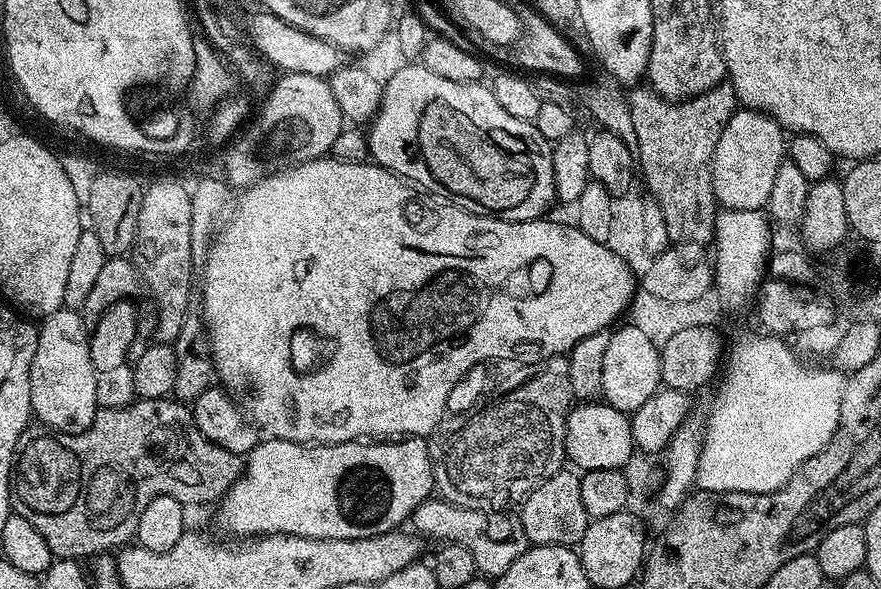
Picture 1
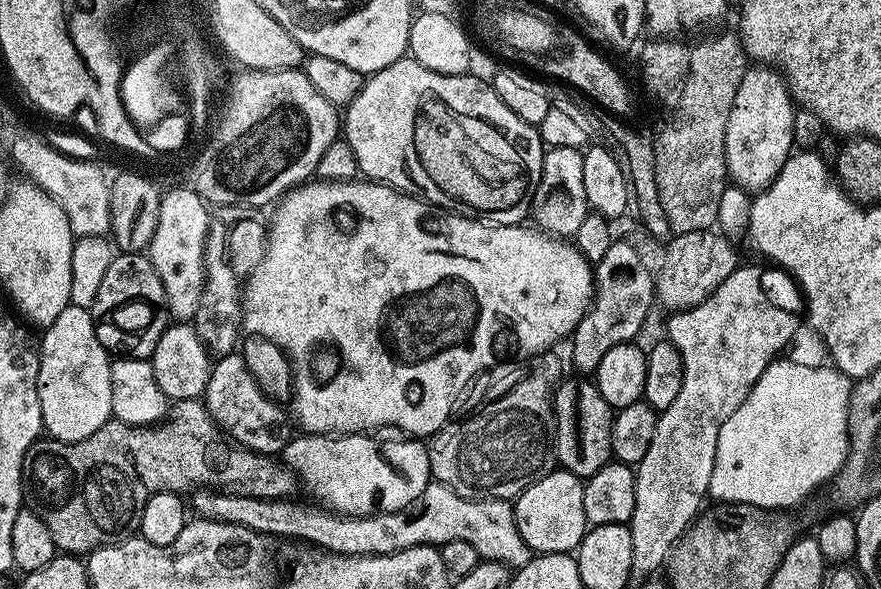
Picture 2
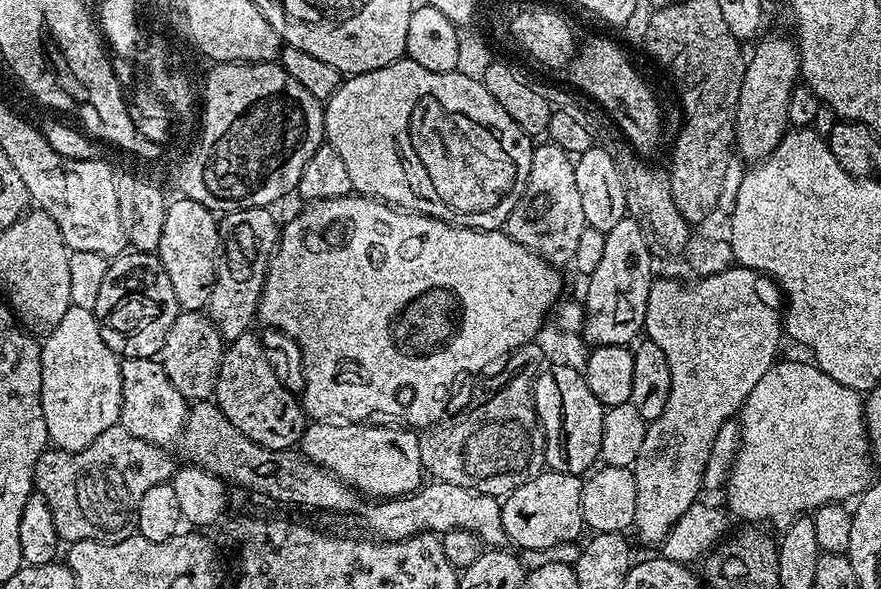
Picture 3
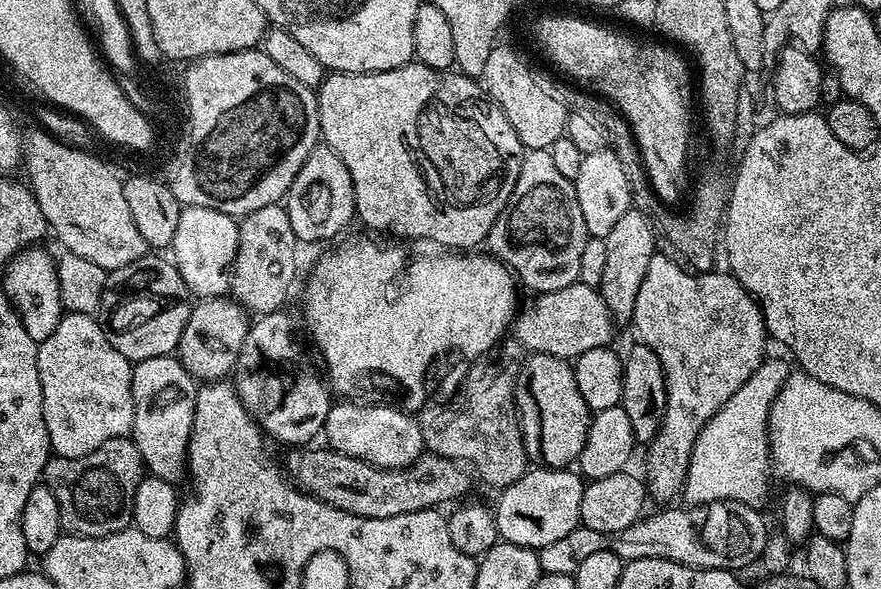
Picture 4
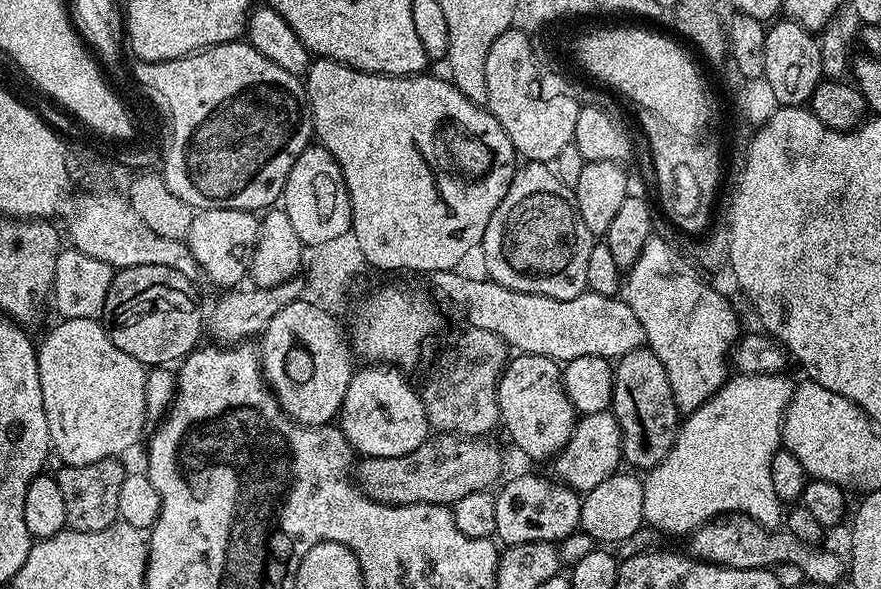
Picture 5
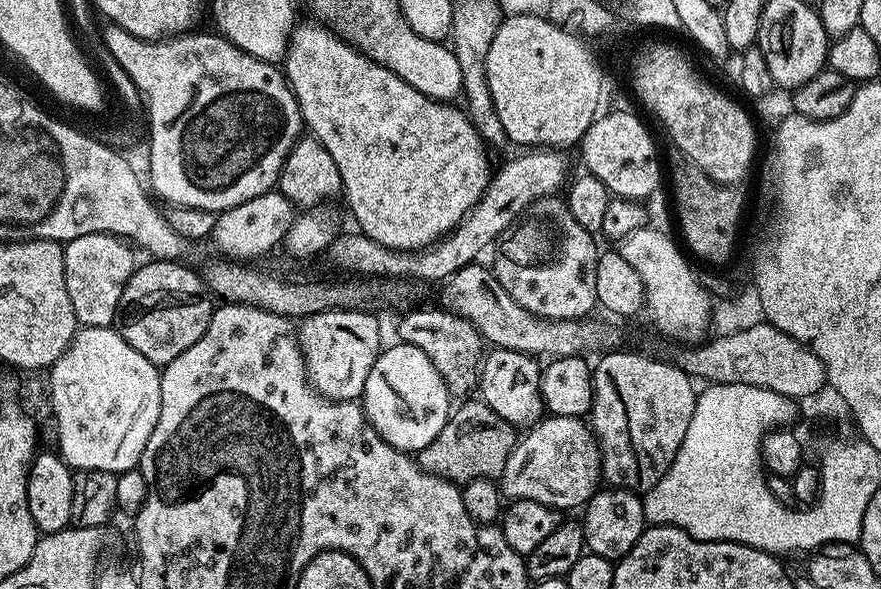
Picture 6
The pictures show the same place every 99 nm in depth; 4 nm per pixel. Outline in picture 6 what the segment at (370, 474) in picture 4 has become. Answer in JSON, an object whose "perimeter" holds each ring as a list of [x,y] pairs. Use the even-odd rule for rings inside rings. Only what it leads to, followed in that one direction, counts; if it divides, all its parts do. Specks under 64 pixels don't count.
{"perimeter":[[[464,404],[449,415],[446,426],[442,426],[442,434],[418,453],[418,465],[421,471],[457,486],[475,480],[496,480],[506,469],[507,459],[515,450],[517,441],[518,432],[514,425],[498,418],[487,404]]]}

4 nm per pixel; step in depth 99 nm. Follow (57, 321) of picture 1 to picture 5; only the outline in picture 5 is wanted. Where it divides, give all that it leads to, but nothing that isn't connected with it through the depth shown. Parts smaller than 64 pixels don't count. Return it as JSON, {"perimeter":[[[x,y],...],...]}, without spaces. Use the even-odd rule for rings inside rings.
{"perimeter":[[[74,318],[60,320],[57,328],[48,332],[44,341],[39,341],[38,382],[42,382],[42,406],[46,410],[46,426],[50,448],[64,459],[65,465],[86,466],[90,462],[123,457],[127,448],[132,448],[144,432],[148,420],[146,410],[146,368],[131,351],[119,348],[108,337],[105,325],[100,320]]]}

